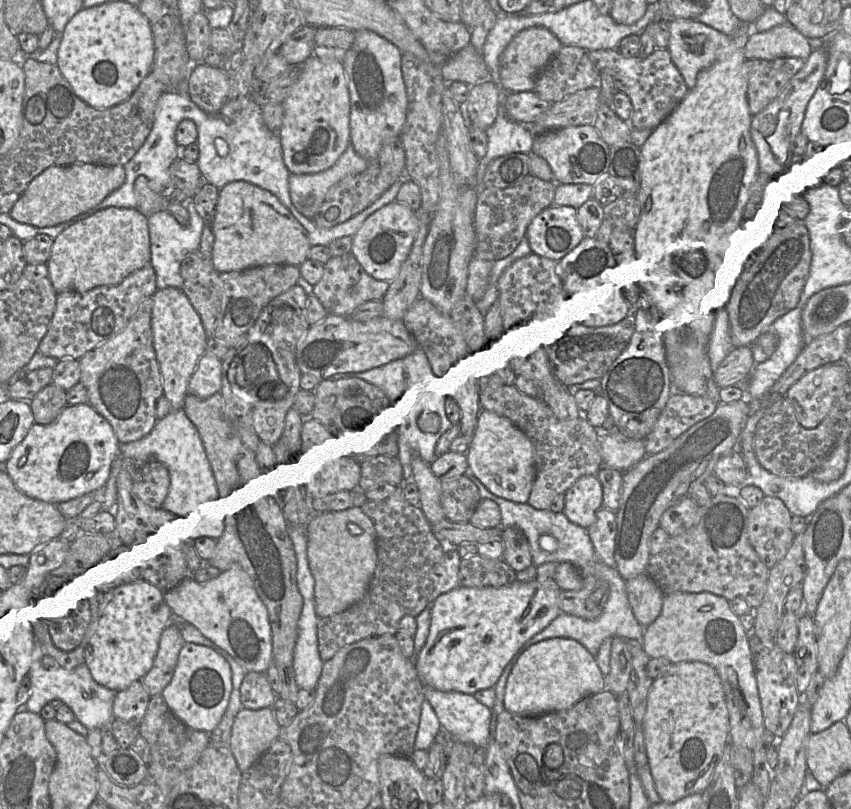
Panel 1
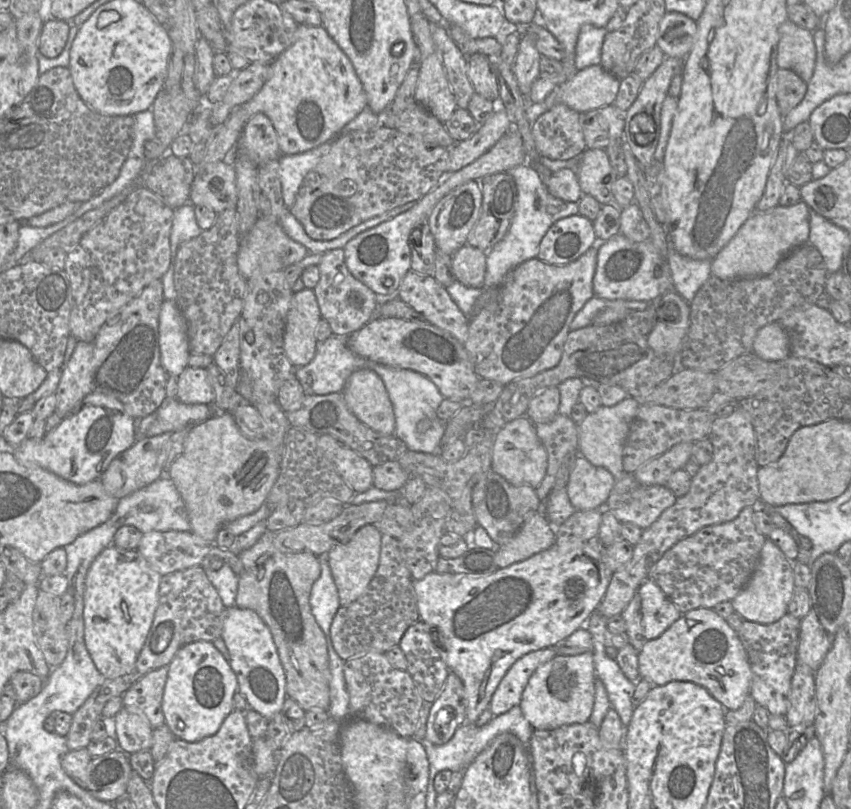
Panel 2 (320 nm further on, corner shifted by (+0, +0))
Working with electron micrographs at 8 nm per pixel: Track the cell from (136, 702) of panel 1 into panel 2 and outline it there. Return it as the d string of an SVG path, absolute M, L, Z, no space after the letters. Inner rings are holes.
M122 707L113 717L118 749L126 754L140 750L150 750L152 727L143 716Z

